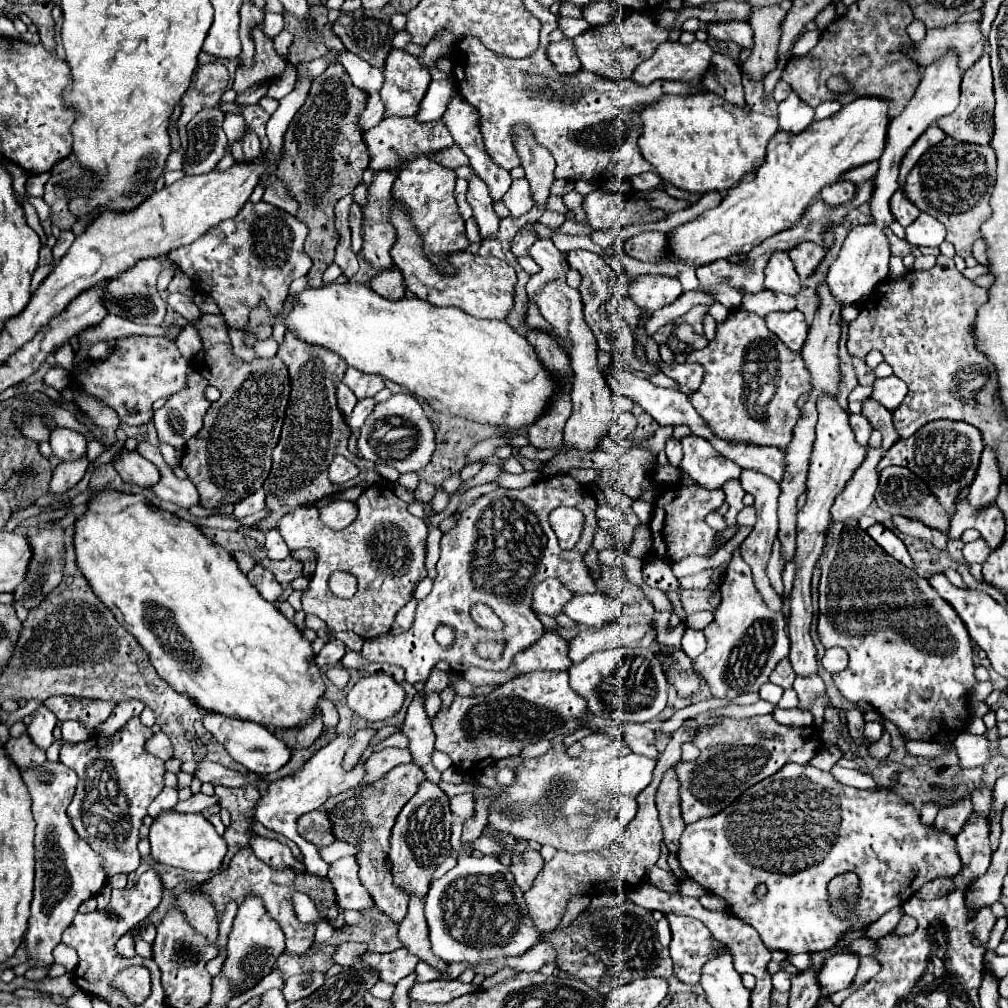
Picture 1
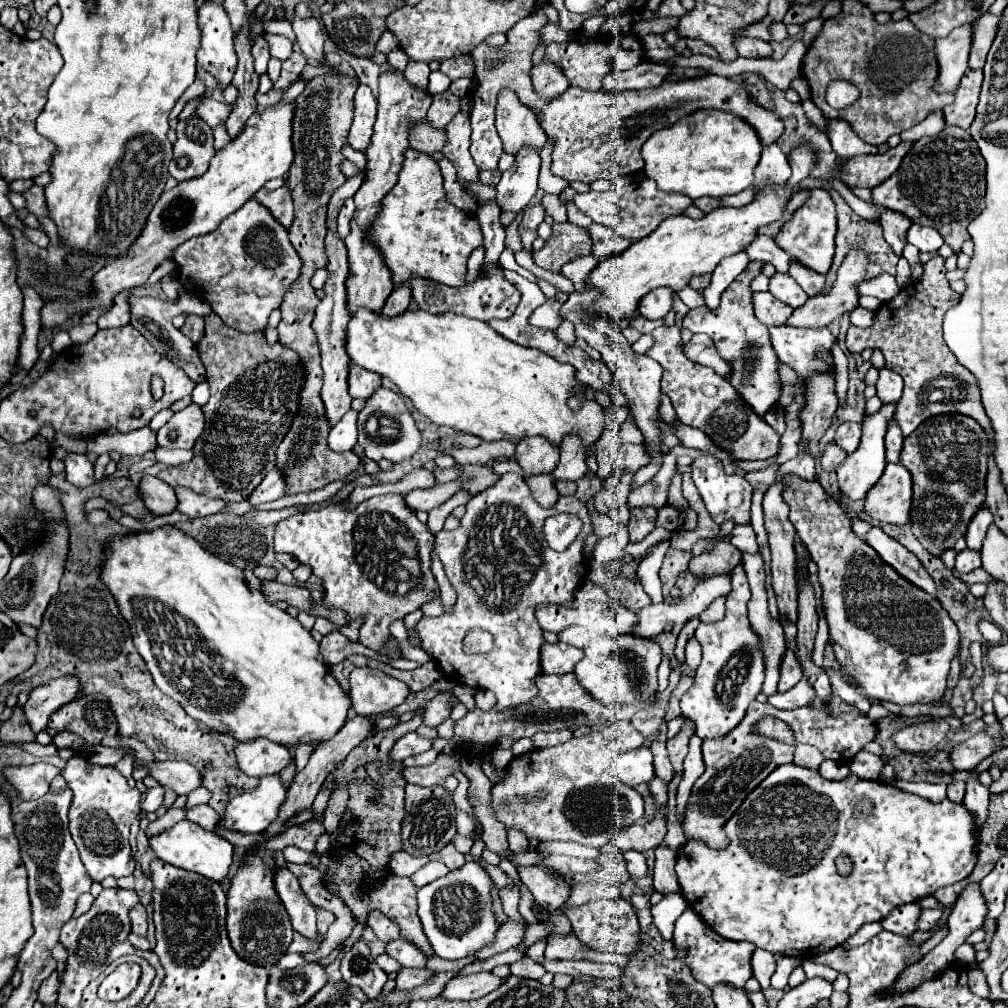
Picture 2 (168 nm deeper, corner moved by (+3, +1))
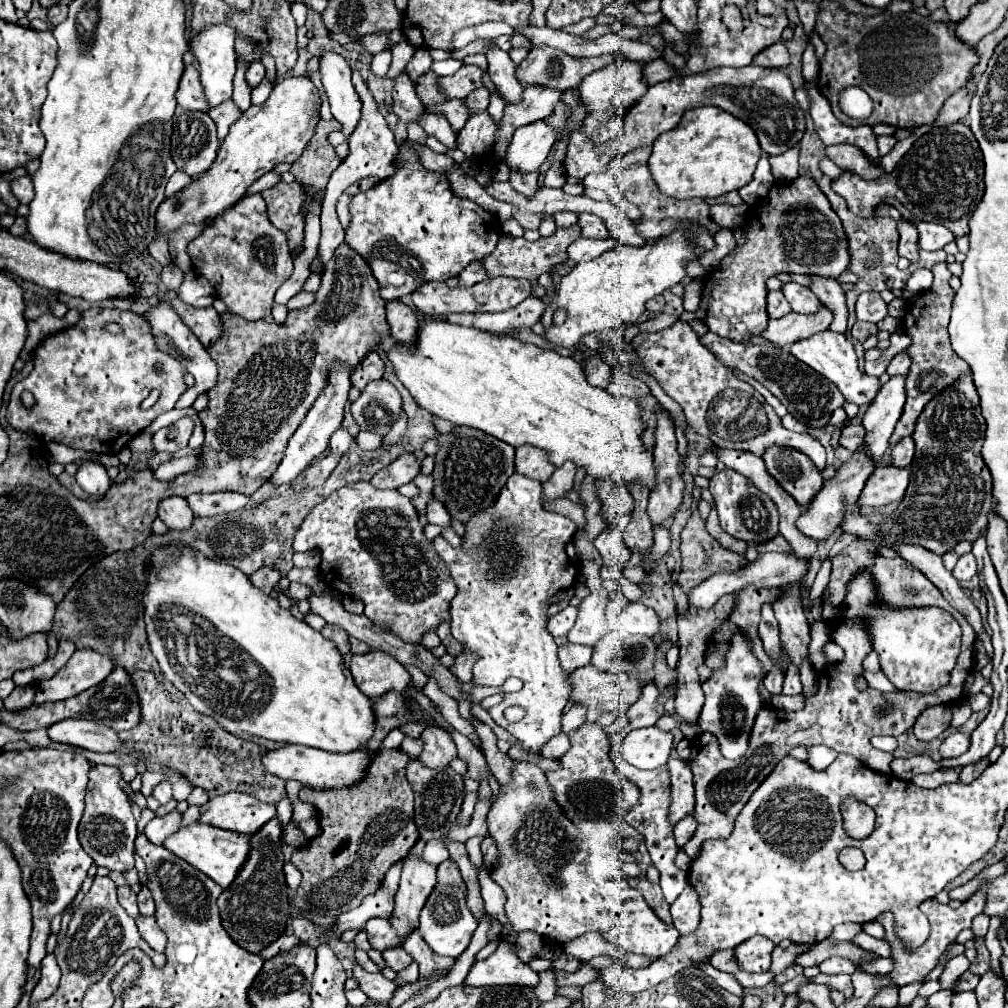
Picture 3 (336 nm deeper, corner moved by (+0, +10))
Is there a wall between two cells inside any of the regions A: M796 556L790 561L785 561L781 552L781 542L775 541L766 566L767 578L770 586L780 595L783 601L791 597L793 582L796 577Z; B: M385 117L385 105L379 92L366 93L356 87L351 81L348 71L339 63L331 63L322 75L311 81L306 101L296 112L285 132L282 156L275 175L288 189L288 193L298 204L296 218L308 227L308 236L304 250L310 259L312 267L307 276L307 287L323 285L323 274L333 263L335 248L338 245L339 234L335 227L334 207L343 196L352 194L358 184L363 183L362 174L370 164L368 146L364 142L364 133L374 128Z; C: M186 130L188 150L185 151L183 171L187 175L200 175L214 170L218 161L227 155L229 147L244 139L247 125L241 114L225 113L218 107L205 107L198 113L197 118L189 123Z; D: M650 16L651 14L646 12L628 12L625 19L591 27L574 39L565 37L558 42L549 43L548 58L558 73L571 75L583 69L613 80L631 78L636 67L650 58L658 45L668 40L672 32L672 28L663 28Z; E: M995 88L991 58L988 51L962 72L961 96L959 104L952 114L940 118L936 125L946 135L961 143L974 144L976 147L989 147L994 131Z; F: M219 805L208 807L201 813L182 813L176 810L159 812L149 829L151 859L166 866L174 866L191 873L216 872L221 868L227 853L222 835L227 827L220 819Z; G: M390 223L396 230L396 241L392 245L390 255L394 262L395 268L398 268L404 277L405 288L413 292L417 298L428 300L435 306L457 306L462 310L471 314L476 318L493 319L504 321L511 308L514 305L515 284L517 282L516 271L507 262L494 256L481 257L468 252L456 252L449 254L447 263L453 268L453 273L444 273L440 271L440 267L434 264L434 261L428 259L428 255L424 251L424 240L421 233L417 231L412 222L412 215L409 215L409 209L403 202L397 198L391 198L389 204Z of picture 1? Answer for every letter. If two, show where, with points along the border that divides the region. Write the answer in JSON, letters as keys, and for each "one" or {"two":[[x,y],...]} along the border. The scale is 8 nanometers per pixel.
{"A":{"two":[[785,561],[781,574],[783,590],[780,595]]},"B":{"two":[[368,93],[365,108],[358,122],[359,127],[364,132]]},"C":{"two":[[225,113],[222,129],[230,145]]},"D":{"two":[[573,39],[577,54],[581,68]]},"E":"one","F":{"two":[[200,813],[210,824],[221,836]]},"G":"one"}

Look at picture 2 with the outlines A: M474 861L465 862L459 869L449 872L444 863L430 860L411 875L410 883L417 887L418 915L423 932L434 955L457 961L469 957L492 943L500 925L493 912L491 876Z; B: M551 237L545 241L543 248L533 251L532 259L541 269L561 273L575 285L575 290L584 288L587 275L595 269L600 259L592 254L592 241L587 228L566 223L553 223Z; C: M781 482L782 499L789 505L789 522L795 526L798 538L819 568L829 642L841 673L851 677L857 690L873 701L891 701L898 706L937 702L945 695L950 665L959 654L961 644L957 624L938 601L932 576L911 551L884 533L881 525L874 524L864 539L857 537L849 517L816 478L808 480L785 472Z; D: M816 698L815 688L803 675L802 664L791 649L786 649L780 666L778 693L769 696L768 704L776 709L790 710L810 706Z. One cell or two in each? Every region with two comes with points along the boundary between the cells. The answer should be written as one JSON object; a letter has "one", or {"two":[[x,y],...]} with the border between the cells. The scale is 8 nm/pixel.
{"A":{"two":[[450,872],[424,884],[418,890]]},"B":{"two":[[591,254],[584,254],[570,259],[560,269],[560,272]]},"C":{"two":[[864,539],[876,554],[897,573],[914,586],[937,599]]},"D":{"two":[[804,676],[786,691],[778,692]]}}

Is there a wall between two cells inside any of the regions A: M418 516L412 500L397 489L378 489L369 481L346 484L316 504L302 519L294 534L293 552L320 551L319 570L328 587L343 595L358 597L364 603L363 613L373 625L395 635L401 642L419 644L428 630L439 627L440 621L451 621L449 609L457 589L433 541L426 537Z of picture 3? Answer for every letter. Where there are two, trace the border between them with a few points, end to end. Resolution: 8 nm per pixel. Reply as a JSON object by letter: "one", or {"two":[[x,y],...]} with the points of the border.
{"A":"one"}

